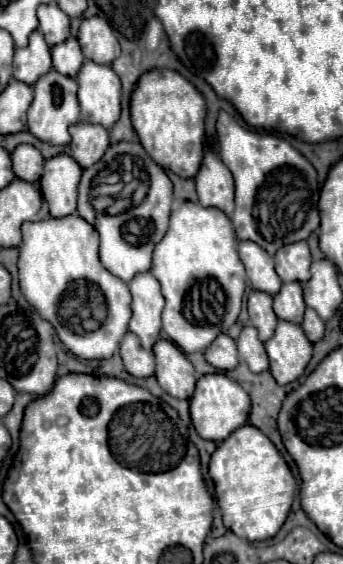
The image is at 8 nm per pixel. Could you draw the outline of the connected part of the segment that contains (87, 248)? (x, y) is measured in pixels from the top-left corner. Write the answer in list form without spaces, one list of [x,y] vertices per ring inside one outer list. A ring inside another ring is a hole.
[[[80,215],[28,221],[22,227],[18,259],[20,289],[34,309],[52,323],[60,341],[82,359],[106,359],[128,331],[132,295],[128,283],[114,277],[98,257],[96,229]]]

